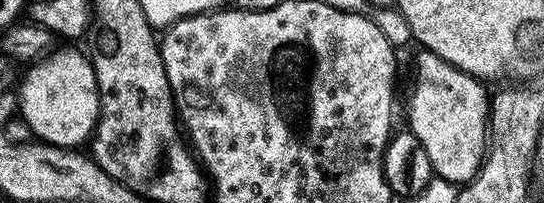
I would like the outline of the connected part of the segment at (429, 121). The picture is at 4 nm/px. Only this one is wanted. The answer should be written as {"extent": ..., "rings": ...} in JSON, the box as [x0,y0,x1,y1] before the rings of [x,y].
{"extent":[408,49,490,185],"rings":[[[424,49],[418,52],[417,84],[409,95],[408,130],[427,149],[436,178],[464,185],[476,177],[487,150],[490,92],[485,92],[482,80],[441,60],[435,53]]]}

